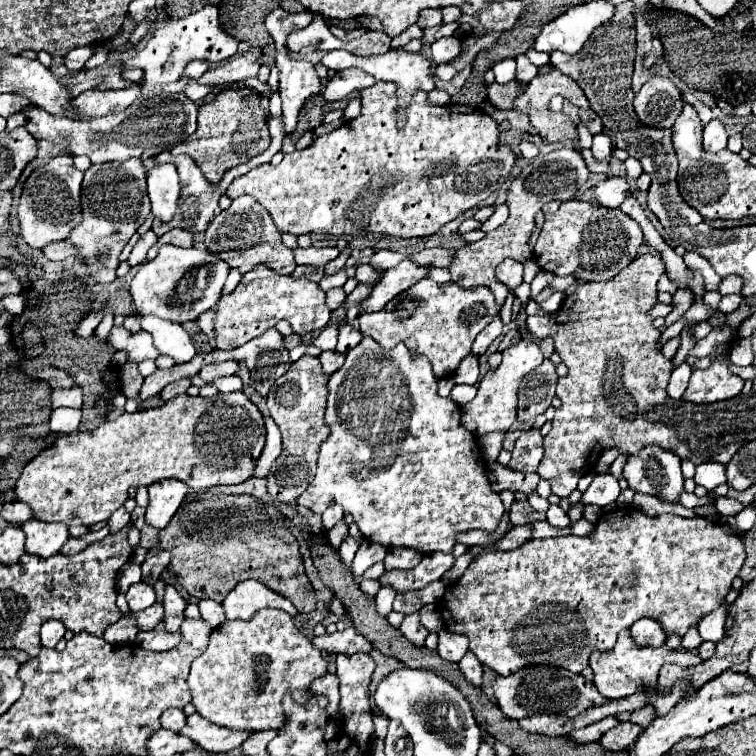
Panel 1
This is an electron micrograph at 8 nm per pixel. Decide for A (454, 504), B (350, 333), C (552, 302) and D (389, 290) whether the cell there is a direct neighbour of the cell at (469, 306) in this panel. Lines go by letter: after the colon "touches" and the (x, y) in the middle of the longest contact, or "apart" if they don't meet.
A: touches (409, 352)
B: touches (359, 330)
C: apart
D: touches (393, 297)

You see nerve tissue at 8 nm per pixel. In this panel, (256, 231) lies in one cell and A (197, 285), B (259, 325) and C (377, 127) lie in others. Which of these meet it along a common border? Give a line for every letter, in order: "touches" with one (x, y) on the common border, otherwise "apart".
A: touches (216, 256)
B: touches (269, 268)
C: touches (264, 207)

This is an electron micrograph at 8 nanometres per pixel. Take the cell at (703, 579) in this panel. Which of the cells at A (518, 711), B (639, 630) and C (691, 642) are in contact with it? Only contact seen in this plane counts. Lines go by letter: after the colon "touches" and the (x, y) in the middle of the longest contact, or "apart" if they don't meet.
A: touches (539, 665)
B: touches (652, 619)
C: touches (688, 629)

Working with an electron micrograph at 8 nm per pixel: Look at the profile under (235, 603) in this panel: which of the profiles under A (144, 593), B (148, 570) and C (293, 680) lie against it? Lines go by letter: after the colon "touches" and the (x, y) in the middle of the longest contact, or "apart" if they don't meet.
A: apart
B: apart
C: touches (260, 610)

